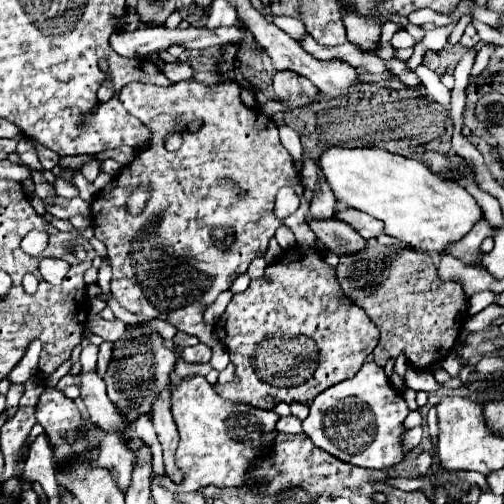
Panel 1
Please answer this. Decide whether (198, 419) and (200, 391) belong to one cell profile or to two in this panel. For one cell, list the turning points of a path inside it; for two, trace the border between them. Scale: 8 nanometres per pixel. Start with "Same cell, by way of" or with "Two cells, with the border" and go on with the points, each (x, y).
Same cell, by way of (205, 403)

